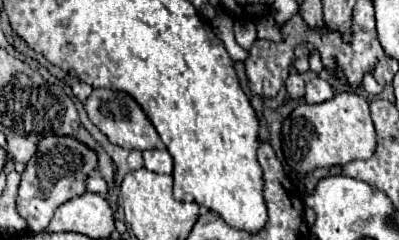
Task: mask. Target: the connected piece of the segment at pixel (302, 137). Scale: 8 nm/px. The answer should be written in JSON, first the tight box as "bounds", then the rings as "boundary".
{"bounds":[283,92,377,172],"boundary":[[[337,92],[331,100],[321,104],[299,104],[291,116],[283,124],[283,154],[287,164],[297,172],[313,172],[315,168],[329,166],[329,164],[347,164],[351,160],[367,160],[375,154],[377,148],[377,136],[375,126],[369,116],[369,104],[365,98],[361,98],[357,92]]]}

